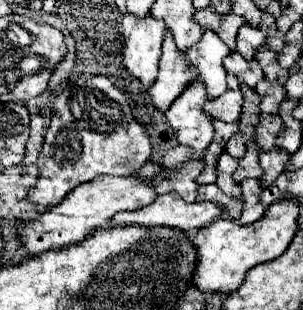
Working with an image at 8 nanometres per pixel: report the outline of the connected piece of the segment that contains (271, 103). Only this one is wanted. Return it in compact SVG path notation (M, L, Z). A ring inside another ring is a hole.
M262 80L258 86L256 86L256 92L260 94L262 102L260 102L260 110L262 112L268 112L268 114L276 114L276 108L280 106L280 102L286 98L286 92L284 92L284 86L276 86L276 84L268 84L266 80Z

